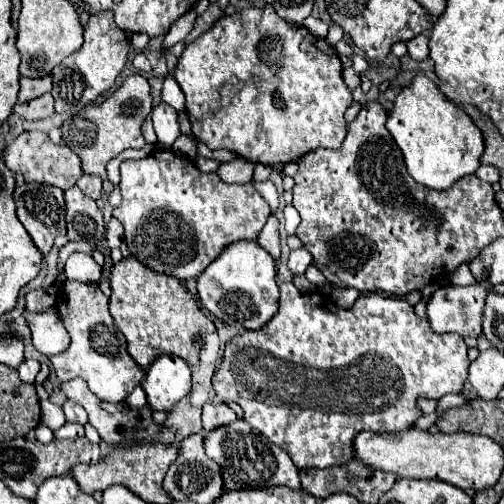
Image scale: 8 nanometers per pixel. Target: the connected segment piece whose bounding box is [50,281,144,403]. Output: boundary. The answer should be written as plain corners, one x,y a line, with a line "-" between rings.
66,281
58,301
58,313
66,325
66,331
70,333
72,343
64,353
50,357
56,377
60,381
72,381
80,377
100,399
110,403
126,401
128,393
132,393
132,389
144,381
144,369
136,367
134,359
126,353
126,339
114,325
114,319
108,311
108,297
98,289
96,283

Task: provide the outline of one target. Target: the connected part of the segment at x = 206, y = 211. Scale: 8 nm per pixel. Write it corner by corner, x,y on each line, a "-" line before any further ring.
156,149
144,159
124,161
120,165
120,173
122,203
112,211
112,217
118,219
126,229
124,241
128,251
146,267
164,275
172,275
180,281
200,277
206,265
212,263
228,245
236,241
256,241
270,215
266,201
254,191
250,183
226,185
216,173
202,173
190,159
180,157
172,151

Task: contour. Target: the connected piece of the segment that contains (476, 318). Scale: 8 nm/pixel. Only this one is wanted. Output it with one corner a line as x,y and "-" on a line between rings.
482,283
468,287
442,287
428,299
428,323
434,333
458,333
478,337
482,333
482,311
488,289

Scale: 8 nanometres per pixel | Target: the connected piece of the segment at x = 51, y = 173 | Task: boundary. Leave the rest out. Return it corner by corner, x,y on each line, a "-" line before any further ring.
24,131
14,143
4,149
4,163
12,173
20,173
26,181
38,181
46,185
56,185
60,189
70,189
82,177
82,163
74,151
66,145
54,145
46,133

